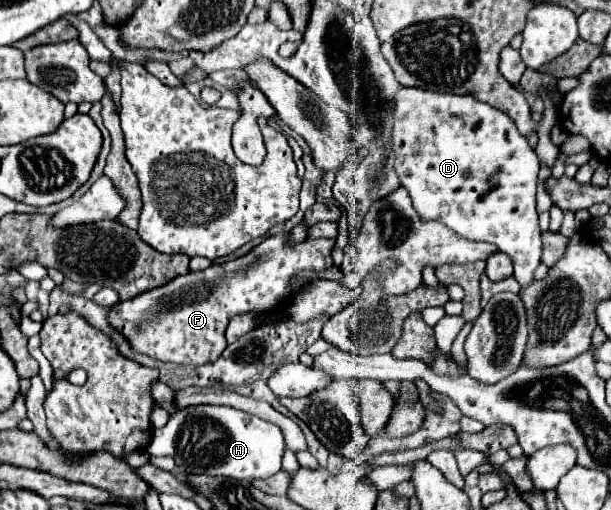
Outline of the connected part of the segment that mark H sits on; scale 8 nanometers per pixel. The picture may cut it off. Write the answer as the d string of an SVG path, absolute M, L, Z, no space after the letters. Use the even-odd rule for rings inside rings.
M205 404L205 406L183 408L183 410L177 410L175 414L171 414L169 422L163 428L153 430L153 438L151 438L151 444L147 446L147 452L151 456L171 456L177 464L177 470L185 472L185 474L225 476L225 478L253 482L253 480L271 478L273 474L277 474L281 470L285 440L283 440L281 430L271 422L265 422L253 414L235 410L231 406L207 406Z

